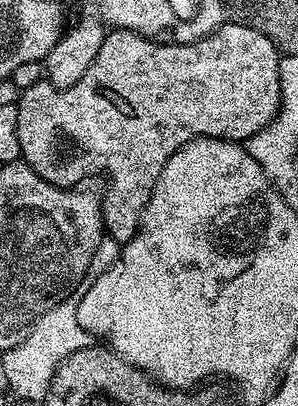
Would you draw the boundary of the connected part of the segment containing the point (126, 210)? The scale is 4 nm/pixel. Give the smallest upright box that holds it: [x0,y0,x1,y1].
[16,22,281,246]

